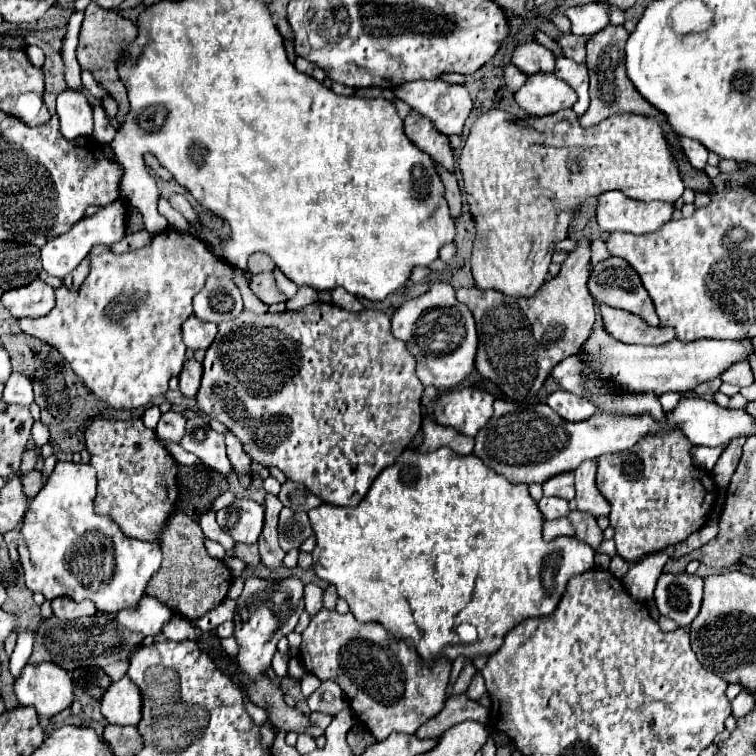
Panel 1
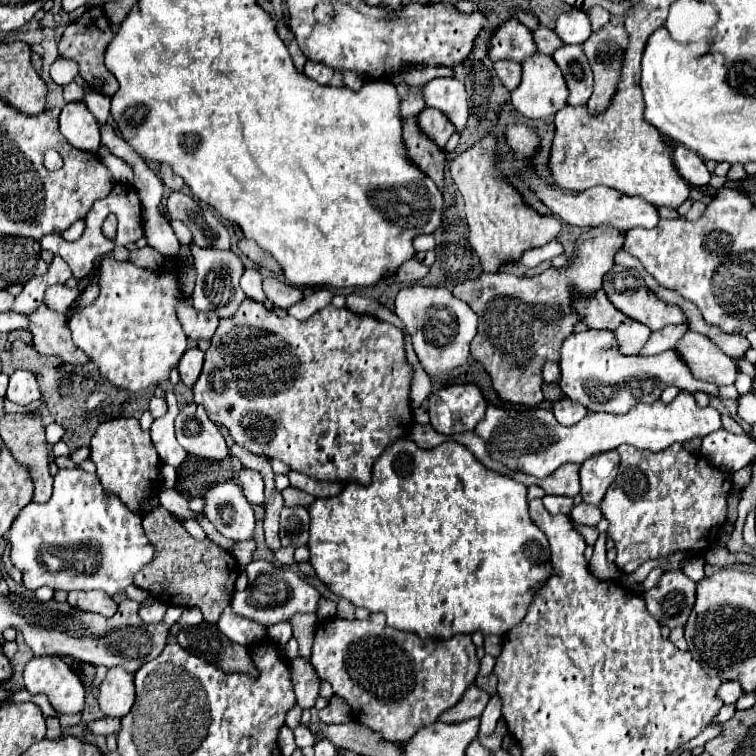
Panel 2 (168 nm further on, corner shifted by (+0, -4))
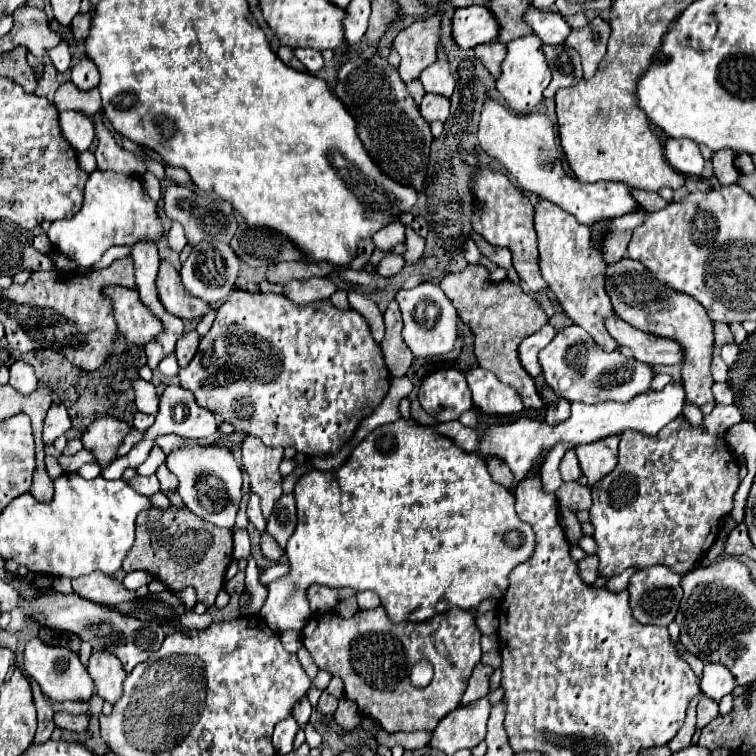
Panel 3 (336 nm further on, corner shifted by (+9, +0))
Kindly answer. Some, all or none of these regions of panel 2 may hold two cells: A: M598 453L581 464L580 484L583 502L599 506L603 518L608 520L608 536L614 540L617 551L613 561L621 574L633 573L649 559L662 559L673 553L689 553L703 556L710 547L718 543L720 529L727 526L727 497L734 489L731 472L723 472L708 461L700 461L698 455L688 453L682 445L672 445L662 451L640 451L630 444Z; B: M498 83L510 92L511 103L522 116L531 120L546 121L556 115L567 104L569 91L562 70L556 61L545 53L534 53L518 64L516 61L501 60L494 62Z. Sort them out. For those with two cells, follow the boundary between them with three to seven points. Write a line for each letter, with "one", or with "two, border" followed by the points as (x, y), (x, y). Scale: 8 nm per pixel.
A: two, border (618, 451), (619, 464), (616, 476), (603, 494), (599, 506)
B: two, border (521, 64), (519, 82), (511, 92)

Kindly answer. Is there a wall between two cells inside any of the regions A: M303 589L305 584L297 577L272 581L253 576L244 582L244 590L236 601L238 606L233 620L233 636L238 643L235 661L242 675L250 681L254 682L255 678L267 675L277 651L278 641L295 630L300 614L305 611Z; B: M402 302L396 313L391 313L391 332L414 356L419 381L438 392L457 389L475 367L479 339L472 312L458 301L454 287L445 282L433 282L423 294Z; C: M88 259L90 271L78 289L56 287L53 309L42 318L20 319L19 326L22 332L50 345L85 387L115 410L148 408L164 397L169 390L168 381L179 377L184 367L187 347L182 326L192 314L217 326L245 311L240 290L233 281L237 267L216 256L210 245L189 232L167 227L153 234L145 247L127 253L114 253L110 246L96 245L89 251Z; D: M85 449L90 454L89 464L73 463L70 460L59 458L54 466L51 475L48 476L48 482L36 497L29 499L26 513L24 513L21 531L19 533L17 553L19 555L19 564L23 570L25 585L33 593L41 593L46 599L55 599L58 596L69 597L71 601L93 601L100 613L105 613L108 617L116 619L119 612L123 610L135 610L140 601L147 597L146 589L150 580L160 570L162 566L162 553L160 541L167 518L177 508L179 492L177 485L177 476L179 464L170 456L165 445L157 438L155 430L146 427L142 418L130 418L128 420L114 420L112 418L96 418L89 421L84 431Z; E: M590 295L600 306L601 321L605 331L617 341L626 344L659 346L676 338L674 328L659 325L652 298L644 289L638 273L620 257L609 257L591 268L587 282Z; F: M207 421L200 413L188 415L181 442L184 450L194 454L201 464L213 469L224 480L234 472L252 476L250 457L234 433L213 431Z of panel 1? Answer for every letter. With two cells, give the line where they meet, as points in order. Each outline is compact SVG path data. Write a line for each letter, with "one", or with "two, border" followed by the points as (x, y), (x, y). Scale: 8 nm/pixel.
A: one
B: one
C: two, border (232, 280), (226, 277), (211, 276), (192, 298), (193, 313)
D: two, border (88, 464), (96, 474), (93, 510), (108, 516), (126, 535), (158, 544)
E: two, border (599, 304), (602, 303), (628, 310), (641, 316), (651, 326), (658, 325)
F: two, border (223, 434), (225, 450), (234, 471)

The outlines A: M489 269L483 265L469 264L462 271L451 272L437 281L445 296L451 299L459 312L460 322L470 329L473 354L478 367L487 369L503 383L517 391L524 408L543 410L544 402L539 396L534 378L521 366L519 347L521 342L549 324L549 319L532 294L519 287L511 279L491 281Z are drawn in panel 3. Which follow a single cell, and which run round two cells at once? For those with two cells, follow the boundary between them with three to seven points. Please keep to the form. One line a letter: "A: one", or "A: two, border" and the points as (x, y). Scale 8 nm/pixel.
A: one

